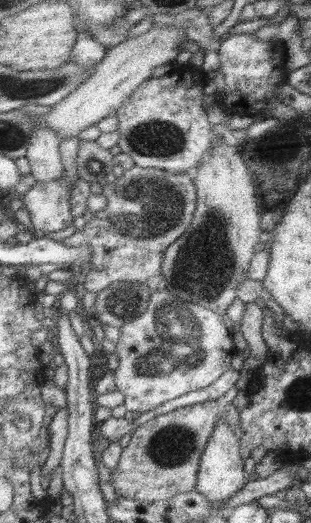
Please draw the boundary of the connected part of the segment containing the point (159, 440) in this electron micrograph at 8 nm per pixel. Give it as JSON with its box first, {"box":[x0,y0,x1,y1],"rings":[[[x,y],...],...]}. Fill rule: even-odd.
{"box":[112,401,224,502],"rings":[[[206,401],[160,414],[139,426],[132,433],[129,445],[123,449],[118,466],[112,470],[116,494],[138,502],[158,502],[196,487],[202,453],[223,413],[224,410],[220,410],[220,404],[217,401]]]}

